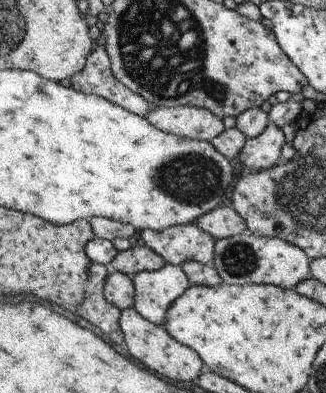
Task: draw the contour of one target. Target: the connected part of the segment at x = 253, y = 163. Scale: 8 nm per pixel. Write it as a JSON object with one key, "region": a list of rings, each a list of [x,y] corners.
{"region":[[[269,122],[261,135],[249,138],[244,143],[238,157],[252,171],[269,169],[283,160],[281,147],[285,143],[283,130],[277,124]]]}

